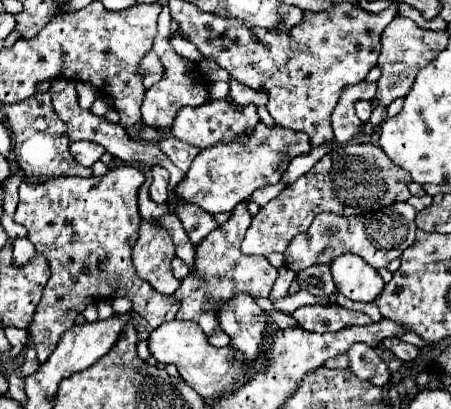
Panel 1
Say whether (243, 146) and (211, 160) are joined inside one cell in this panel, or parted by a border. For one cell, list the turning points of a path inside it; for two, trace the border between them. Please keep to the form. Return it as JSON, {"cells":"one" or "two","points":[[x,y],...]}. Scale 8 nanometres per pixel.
{"cells":"one","points":[[224,153]]}

